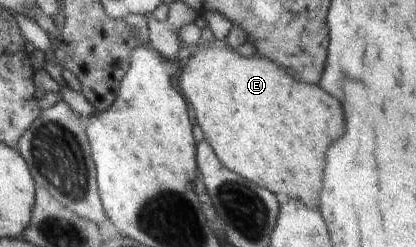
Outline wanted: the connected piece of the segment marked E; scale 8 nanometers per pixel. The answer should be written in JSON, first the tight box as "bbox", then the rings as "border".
{"bbox":[177,42,345,208],"border":[[[216,42],[213,47],[203,49],[194,56],[185,50],[177,72],[177,87],[181,88],[183,96],[193,106],[205,140],[211,144],[221,164],[225,164],[229,170],[255,184],[261,184],[263,188],[269,188],[273,194],[279,192],[317,208],[327,148],[333,144],[333,140],[339,140],[345,134],[345,114],[341,104],[319,86],[295,82],[271,60],[241,58],[225,46],[227,43]]]}

